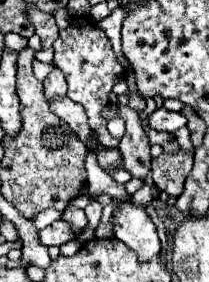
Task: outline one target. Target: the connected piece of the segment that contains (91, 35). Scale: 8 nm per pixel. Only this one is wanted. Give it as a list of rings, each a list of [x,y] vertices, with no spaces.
[[[76,17],[70,21],[70,25],[64,31],[60,31],[60,37],[54,43],[54,51],[56,51],[54,65],[58,65],[66,77],[68,97],[84,105],[88,115],[88,125],[100,135],[98,137],[100,143],[104,147],[118,147],[118,139],[110,137],[106,129],[106,119],[102,117],[102,109],[108,105],[108,93],[112,91],[112,85],[124,77],[126,69],[116,59],[110,39],[92,21],[84,17]]]

